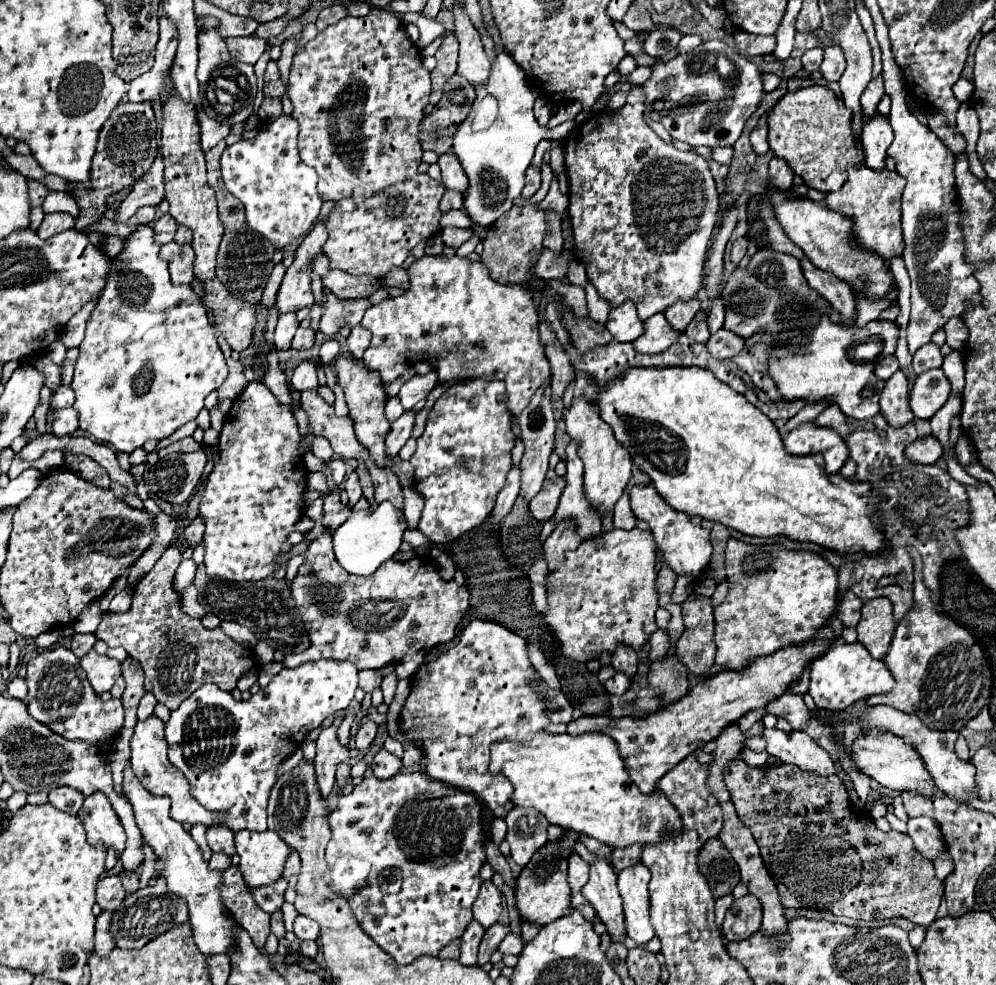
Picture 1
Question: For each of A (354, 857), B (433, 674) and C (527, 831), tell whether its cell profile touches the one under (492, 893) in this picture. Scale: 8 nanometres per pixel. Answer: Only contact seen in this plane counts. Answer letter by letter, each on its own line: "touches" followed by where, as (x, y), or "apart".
A: touches (475, 900)
B: apart
C: apart

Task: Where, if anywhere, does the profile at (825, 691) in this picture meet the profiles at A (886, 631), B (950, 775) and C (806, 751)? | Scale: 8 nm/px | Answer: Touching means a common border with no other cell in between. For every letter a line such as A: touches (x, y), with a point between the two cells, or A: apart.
A: touches (868, 651)
B: touches (854, 704)
C: apart

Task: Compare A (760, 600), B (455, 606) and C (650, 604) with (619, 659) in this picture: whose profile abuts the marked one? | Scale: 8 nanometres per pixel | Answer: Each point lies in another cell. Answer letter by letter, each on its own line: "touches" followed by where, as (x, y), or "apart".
A: apart
B: apart
C: touches (624, 646)

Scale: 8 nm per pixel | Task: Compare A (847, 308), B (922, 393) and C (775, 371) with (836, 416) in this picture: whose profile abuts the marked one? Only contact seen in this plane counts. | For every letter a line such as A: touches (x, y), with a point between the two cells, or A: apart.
A: apart
B: apart
C: touches (839, 408)

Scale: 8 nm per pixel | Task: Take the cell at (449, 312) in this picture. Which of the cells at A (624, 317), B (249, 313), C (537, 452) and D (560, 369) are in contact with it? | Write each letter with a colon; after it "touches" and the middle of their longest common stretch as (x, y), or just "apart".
A: apart
B: apart
C: touches (531, 397)
D: touches (544, 350)

